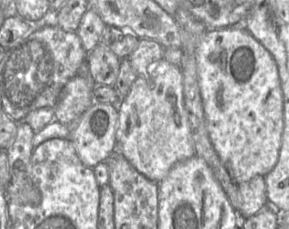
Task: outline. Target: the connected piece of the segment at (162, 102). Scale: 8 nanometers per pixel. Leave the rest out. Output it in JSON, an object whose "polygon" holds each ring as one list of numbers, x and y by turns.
{"polygon":[[160,60,148,70,146,75,138,76,128,95,117,104,119,118,116,130,117,148,129,163,152,182,160,183,178,162,196,155,194,140,185,108,183,74,181,67,166,60]]}

